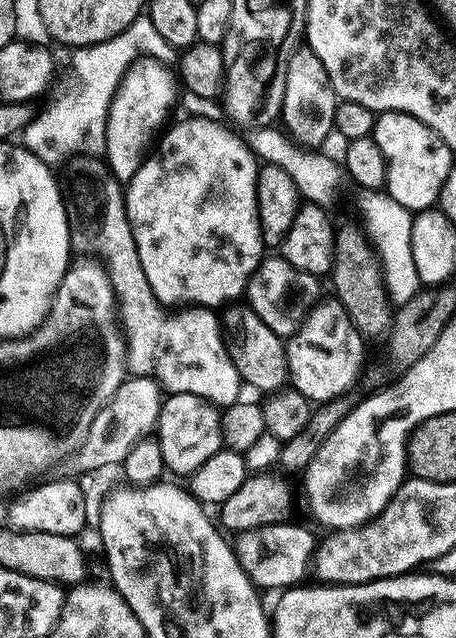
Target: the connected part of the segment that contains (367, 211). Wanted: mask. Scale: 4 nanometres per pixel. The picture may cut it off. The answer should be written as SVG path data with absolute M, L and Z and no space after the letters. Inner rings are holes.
M370 190L362 200L362 220L364 231L381 263L382 275L386 281L386 291L391 301L410 300L414 291L420 288L418 275L412 262L412 213L400 202L396 202L385 191Z

